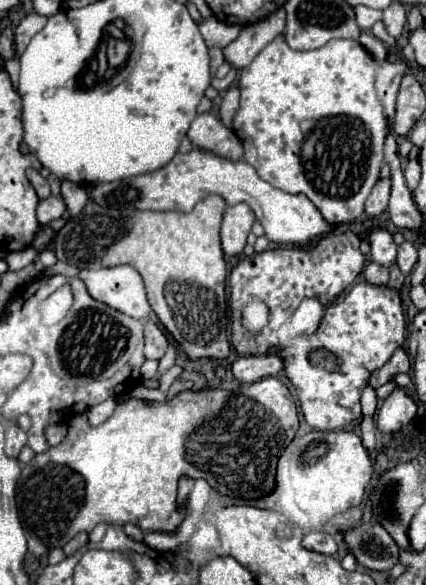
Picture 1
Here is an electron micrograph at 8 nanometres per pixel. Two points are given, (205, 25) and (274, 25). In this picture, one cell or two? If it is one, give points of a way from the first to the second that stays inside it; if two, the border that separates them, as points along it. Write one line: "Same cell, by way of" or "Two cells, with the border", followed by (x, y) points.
Two cells, with the border (220, 51), (224, 47), (226, 47), (226, 45), (229, 45), (232, 41), (234, 41), (234, 39), (236, 39), (238, 35), (240, 35), (243, 26)

